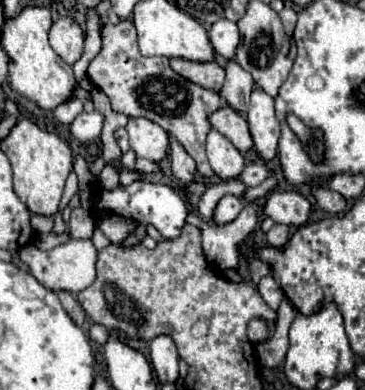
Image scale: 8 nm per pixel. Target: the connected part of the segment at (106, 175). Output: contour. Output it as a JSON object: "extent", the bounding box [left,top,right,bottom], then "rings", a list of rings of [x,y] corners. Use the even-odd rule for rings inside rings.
{"extent":[98,166,118,190],"rings":[[[106,166],[100,176],[98,176],[98,182],[102,186],[102,190],[114,190],[118,186],[118,172],[112,168],[112,166]]]}

